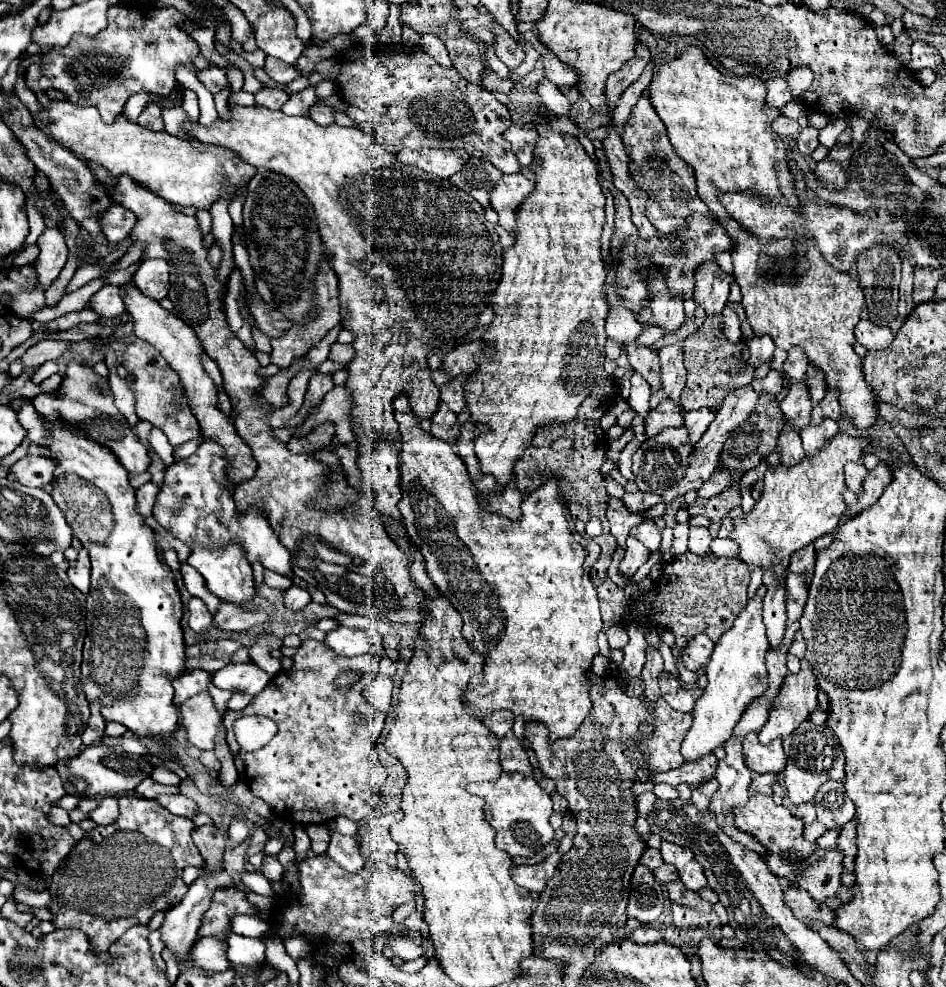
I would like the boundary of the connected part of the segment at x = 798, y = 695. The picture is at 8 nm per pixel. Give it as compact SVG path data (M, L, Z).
M812 670L788 674L770 708L766 726L758 732L758 740L768 744L776 738L792 734L818 706L818 684Z

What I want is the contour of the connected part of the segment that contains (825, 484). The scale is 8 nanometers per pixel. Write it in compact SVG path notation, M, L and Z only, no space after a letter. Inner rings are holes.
M836 434L832 438L832 442L828 442L828 446L824 446L824 450L816 458L804 458L800 464L796 464L792 468L784 468L784 466L778 464L776 468L766 470L764 492L762 492L760 500L754 504L754 508L750 512L746 512L742 518L734 520L734 530L730 532L730 540L734 540L738 544L738 548L740 548L740 560L750 570L754 570L756 566L762 568L762 570L772 570L776 580L782 584L784 574L786 574L788 564L790 564L790 556L796 550L806 548L816 538L836 530L840 514L844 510L844 500L842 500L844 464L848 460L858 462L862 458L862 450L866 446L870 446L868 438L852 438L852 436Z

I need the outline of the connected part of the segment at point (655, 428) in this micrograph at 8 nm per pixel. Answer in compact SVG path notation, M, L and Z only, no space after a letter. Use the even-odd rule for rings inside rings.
M662 400L658 408L648 412L644 420L644 430L646 430L646 436L652 438L660 434L664 428L676 428L682 424L684 424L684 416L680 406L676 406L672 400Z

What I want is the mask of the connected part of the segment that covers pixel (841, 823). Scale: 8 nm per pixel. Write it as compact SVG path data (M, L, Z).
M842 782L834 786L824 786L814 798L816 820L826 826L826 830L842 830L856 814L852 800L846 796Z

